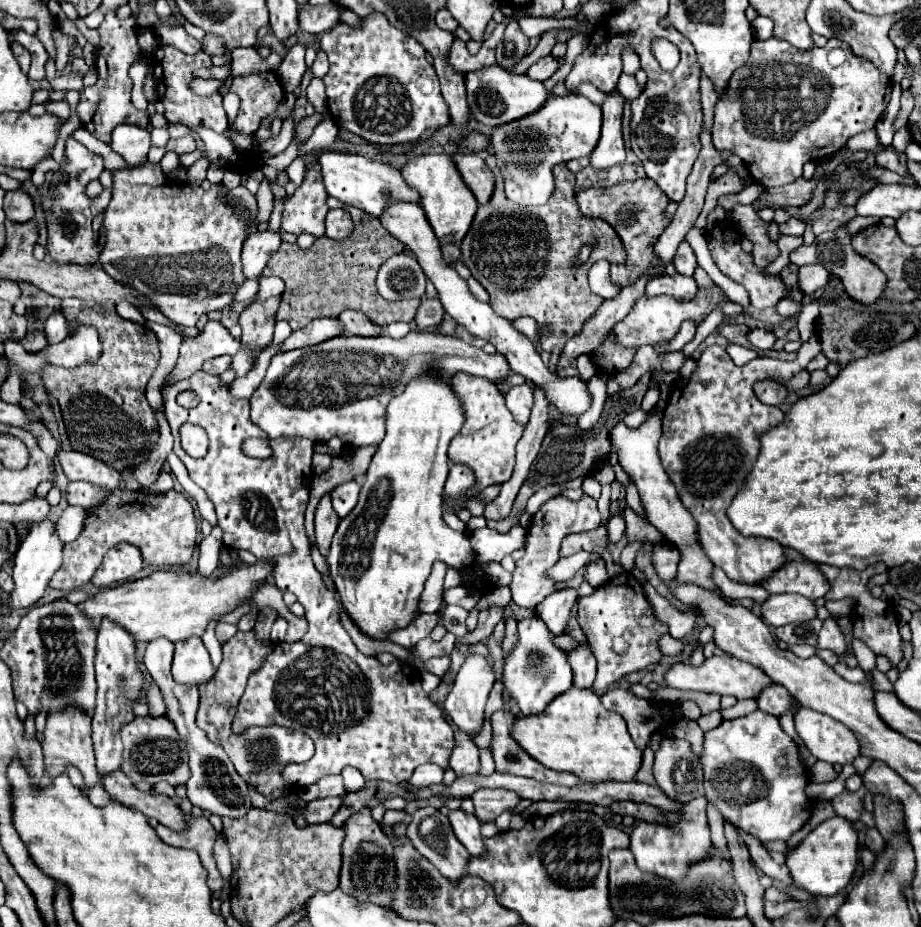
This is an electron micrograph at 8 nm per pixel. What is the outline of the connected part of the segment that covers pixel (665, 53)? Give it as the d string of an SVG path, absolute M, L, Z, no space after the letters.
M655 38L651 42L651 52L663 70L671 72L679 64L679 48L665 38Z

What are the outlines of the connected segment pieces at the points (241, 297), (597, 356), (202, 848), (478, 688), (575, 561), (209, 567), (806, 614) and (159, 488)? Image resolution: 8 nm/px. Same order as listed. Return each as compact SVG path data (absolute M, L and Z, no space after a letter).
M259 278L257 280L245 280L243 288L237 290L235 300L237 302L251 302L257 296L257 290L259 290Z
M609 332L609 336L603 338L601 346L595 348L591 352L591 356L593 356L593 362L595 362L597 374L613 376L613 374L625 372L633 364L635 352L637 352L637 348L621 346L617 342L617 336L613 336L613 332Z
M187 814L185 820L187 820L187 828L183 828L183 832L171 832L171 828L157 824L157 828L155 828L157 836L169 846L181 846L181 848L195 850L201 858L201 864L209 872L209 888L213 892L219 892L223 878L217 870L215 860L213 860L213 842L215 842L217 832L205 816Z
M469 656L447 696L447 714L463 732L477 734L483 728L483 710L493 684L495 672L489 660L485 656Z
M583 550L583 552L577 552L577 554L573 554L573 556L561 558L561 560L547 572L547 576L553 578L555 582L565 582L565 580L573 578L579 568L587 566L587 564L589 564L591 560L595 560L595 558L597 558L597 554L593 554L593 552L585 552L585 550Z
M213 526L211 534L205 536L199 544L199 568L201 574L211 574L215 564L219 564L219 542L221 542L221 528Z
M775 594L761 604L761 618L771 626L805 622L815 616L815 604L799 594Z
M161 471L159 477L149 488L141 488L143 492L147 494L163 494L163 492L169 492L174 487L174 480L172 476L164 471Z

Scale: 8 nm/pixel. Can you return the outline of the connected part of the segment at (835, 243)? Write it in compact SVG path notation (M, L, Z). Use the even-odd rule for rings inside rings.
M835 230L835 232L825 232L819 234L815 238L815 242L811 246L799 246L797 250L791 252L791 262L797 266L805 266L805 264L821 264L825 266L831 274L837 274L843 280L843 286L849 294L849 298L853 302L859 302L863 306L871 306L881 296L883 288L885 288L885 274L867 258L859 256L853 248L851 248L851 236L845 230Z

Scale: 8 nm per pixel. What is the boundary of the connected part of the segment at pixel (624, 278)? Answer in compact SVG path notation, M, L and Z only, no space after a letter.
M645 178L645 180L617 184L611 188L581 190L577 194L577 202L585 216L601 218L601 220L609 222L615 228L615 232L619 234L619 238L623 240L623 246L627 250L627 262L621 266L613 264L611 278L615 282L619 282L621 286L627 286L633 280L637 280L641 274L645 274L647 268L651 266L651 260L655 260L653 242L661 236L661 232L669 224L669 220L665 218L665 206L669 200L667 200L667 196L663 196L663 190L659 190L659 186L651 178Z

